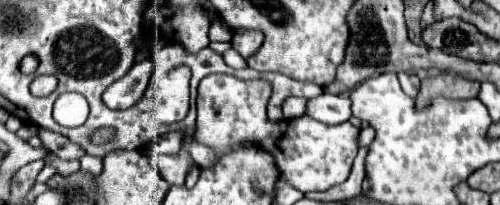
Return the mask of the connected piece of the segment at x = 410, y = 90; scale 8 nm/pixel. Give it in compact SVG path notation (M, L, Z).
M399 73L399 81L401 81L401 87L403 91L409 95L409 97L417 97L419 93L419 77L415 73Z

